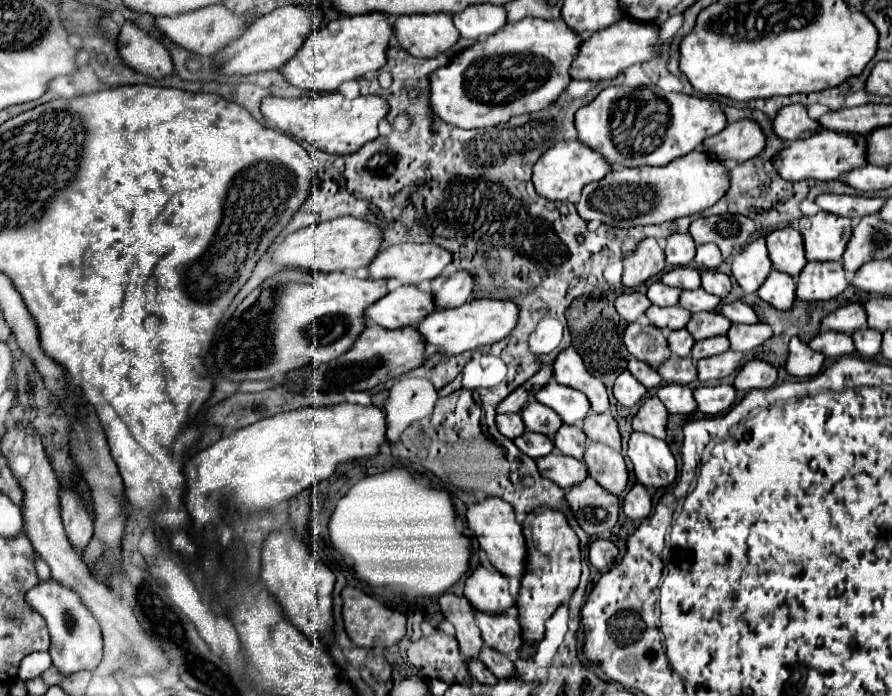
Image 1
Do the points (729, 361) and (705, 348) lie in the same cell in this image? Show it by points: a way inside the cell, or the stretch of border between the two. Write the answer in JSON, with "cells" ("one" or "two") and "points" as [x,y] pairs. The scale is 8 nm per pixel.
{"cells":"two","points":[[697,361],[704,358],[710,358],[710,356],[717,356],[718,354],[723,354],[724,352],[727,352],[730,349]]}

